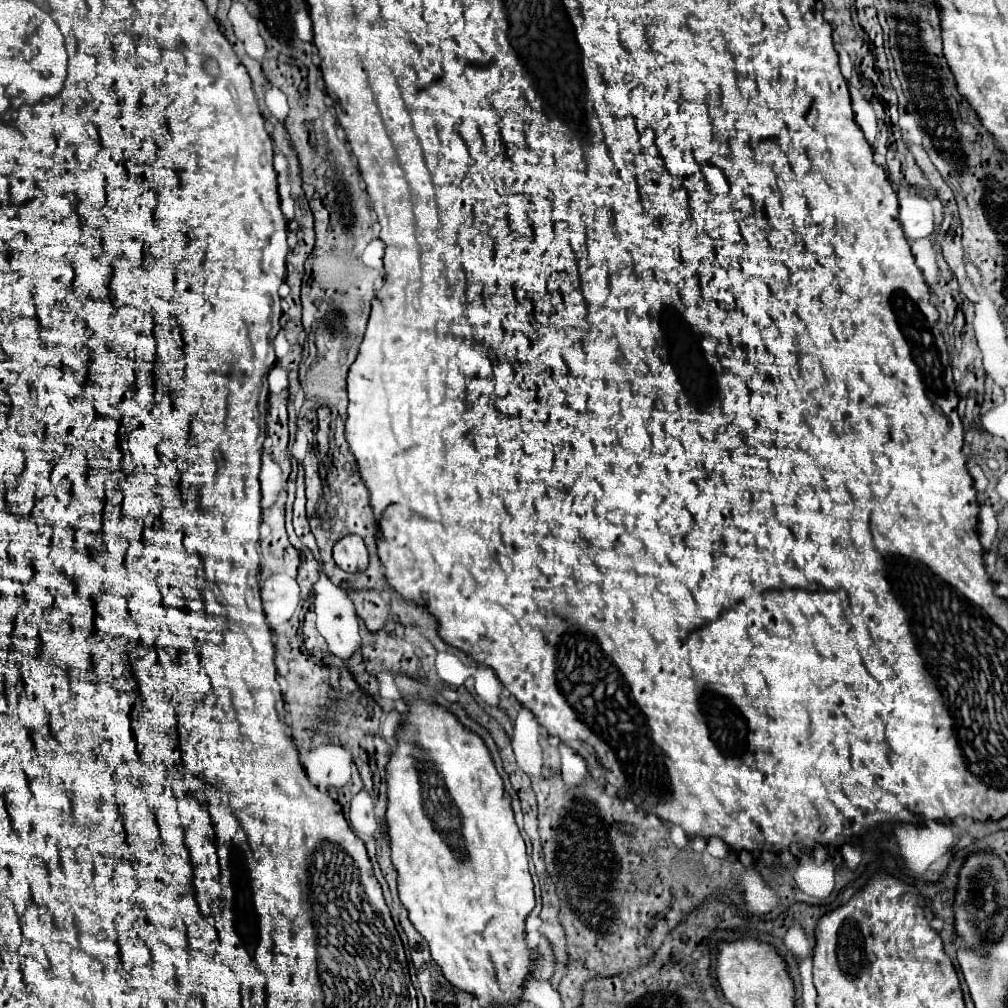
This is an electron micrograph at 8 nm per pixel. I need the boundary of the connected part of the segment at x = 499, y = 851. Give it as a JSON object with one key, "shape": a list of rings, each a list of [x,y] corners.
{"shape":[[[415,697],[409,701],[405,713],[405,721],[397,729],[397,743],[393,745],[393,753],[389,755],[389,763],[385,767],[387,771],[387,833],[391,839],[391,861],[399,873],[399,899],[409,911],[409,921],[413,927],[427,939],[433,961],[441,967],[443,975],[449,979],[451,985],[475,995],[479,999],[479,1005],[503,1005],[503,1003],[519,1003],[521,999],[521,987],[527,975],[533,971],[533,959],[535,953],[527,949],[525,945],[525,917],[535,907],[535,895],[533,895],[533,881],[527,867],[527,853],[525,853],[525,841],[515,825],[511,799],[505,795],[503,779],[495,769],[495,763],[491,759],[489,749],[485,747],[483,739],[467,729],[449,709],[429,703],[421,697]]]}

